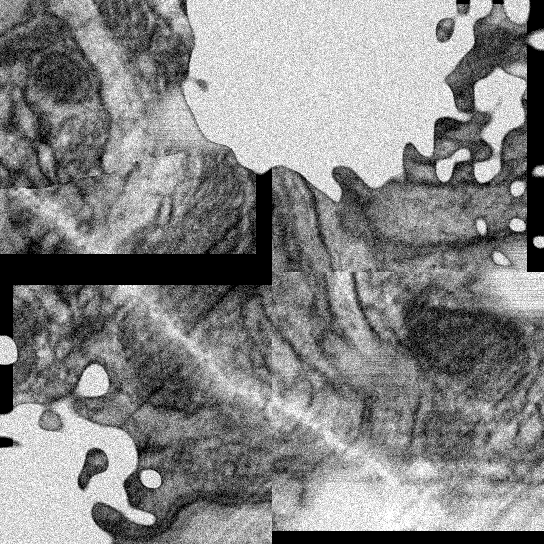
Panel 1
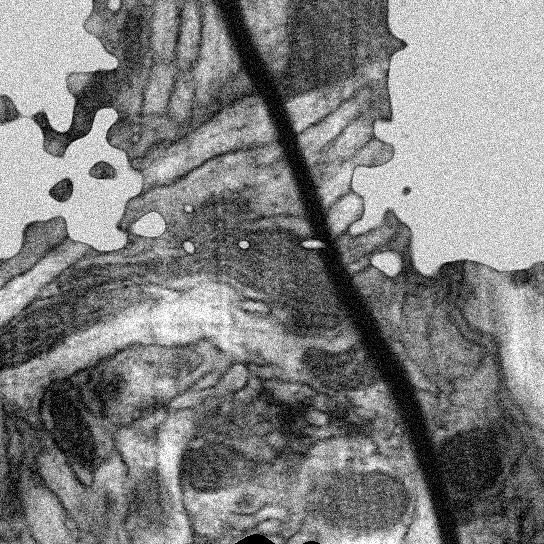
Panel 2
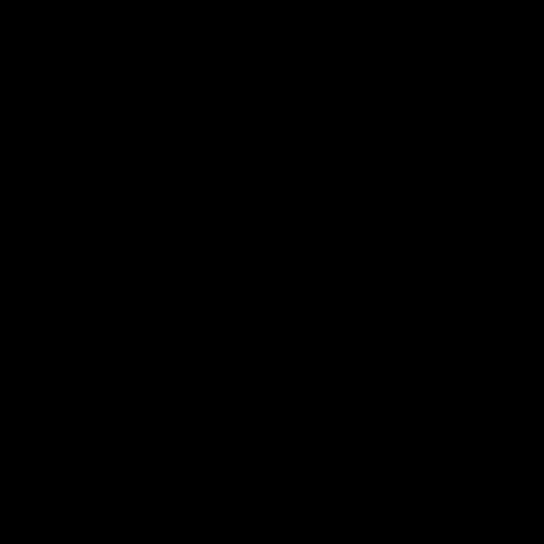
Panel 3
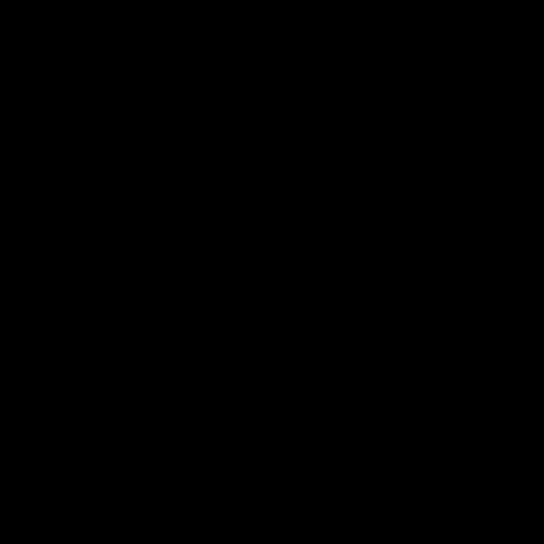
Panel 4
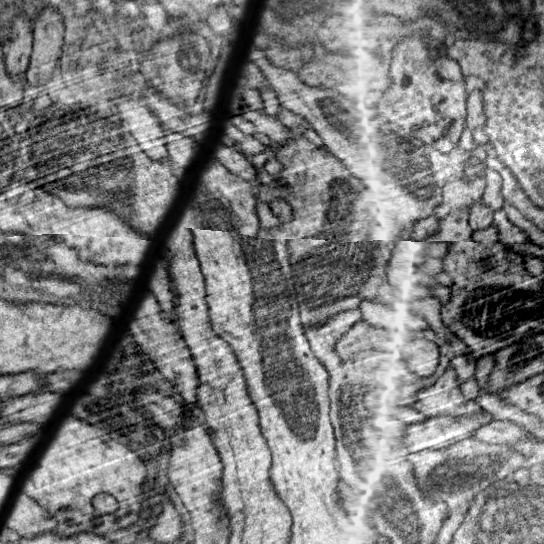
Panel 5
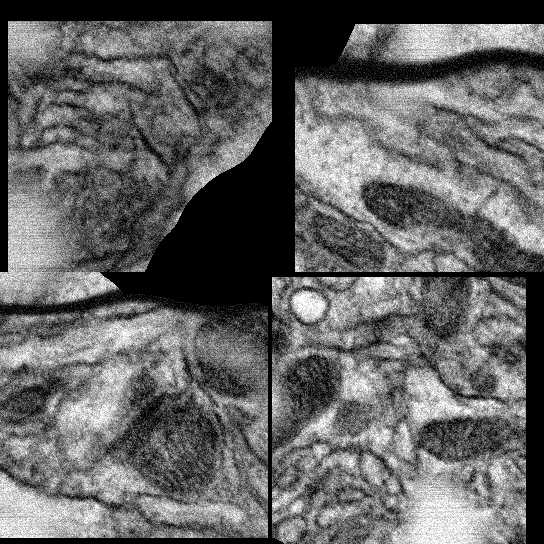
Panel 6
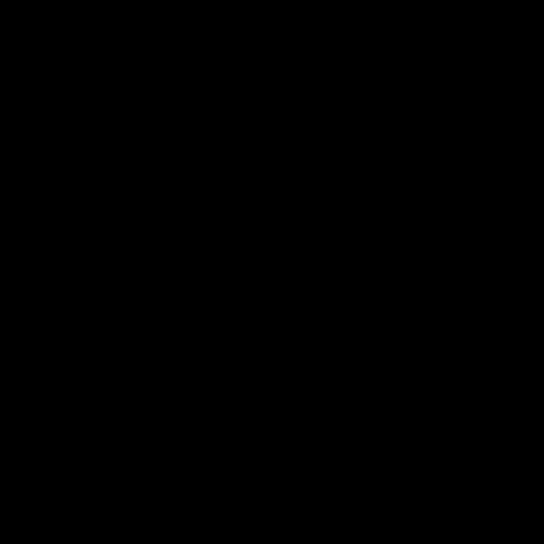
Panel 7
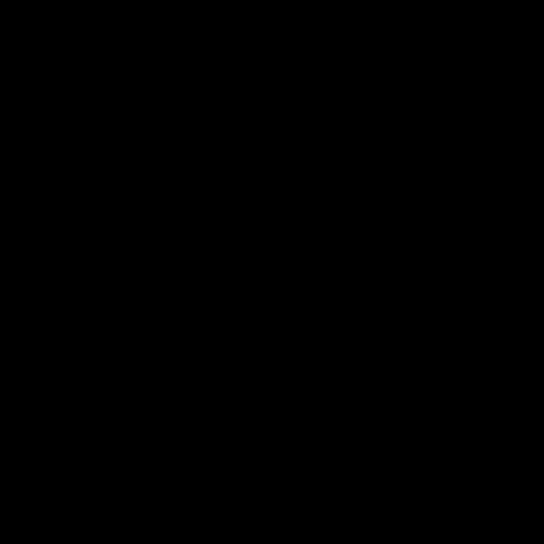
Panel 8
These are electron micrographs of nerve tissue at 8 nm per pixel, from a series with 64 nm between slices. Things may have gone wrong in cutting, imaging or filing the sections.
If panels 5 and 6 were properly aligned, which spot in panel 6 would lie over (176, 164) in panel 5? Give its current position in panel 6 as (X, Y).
(112, 509)

